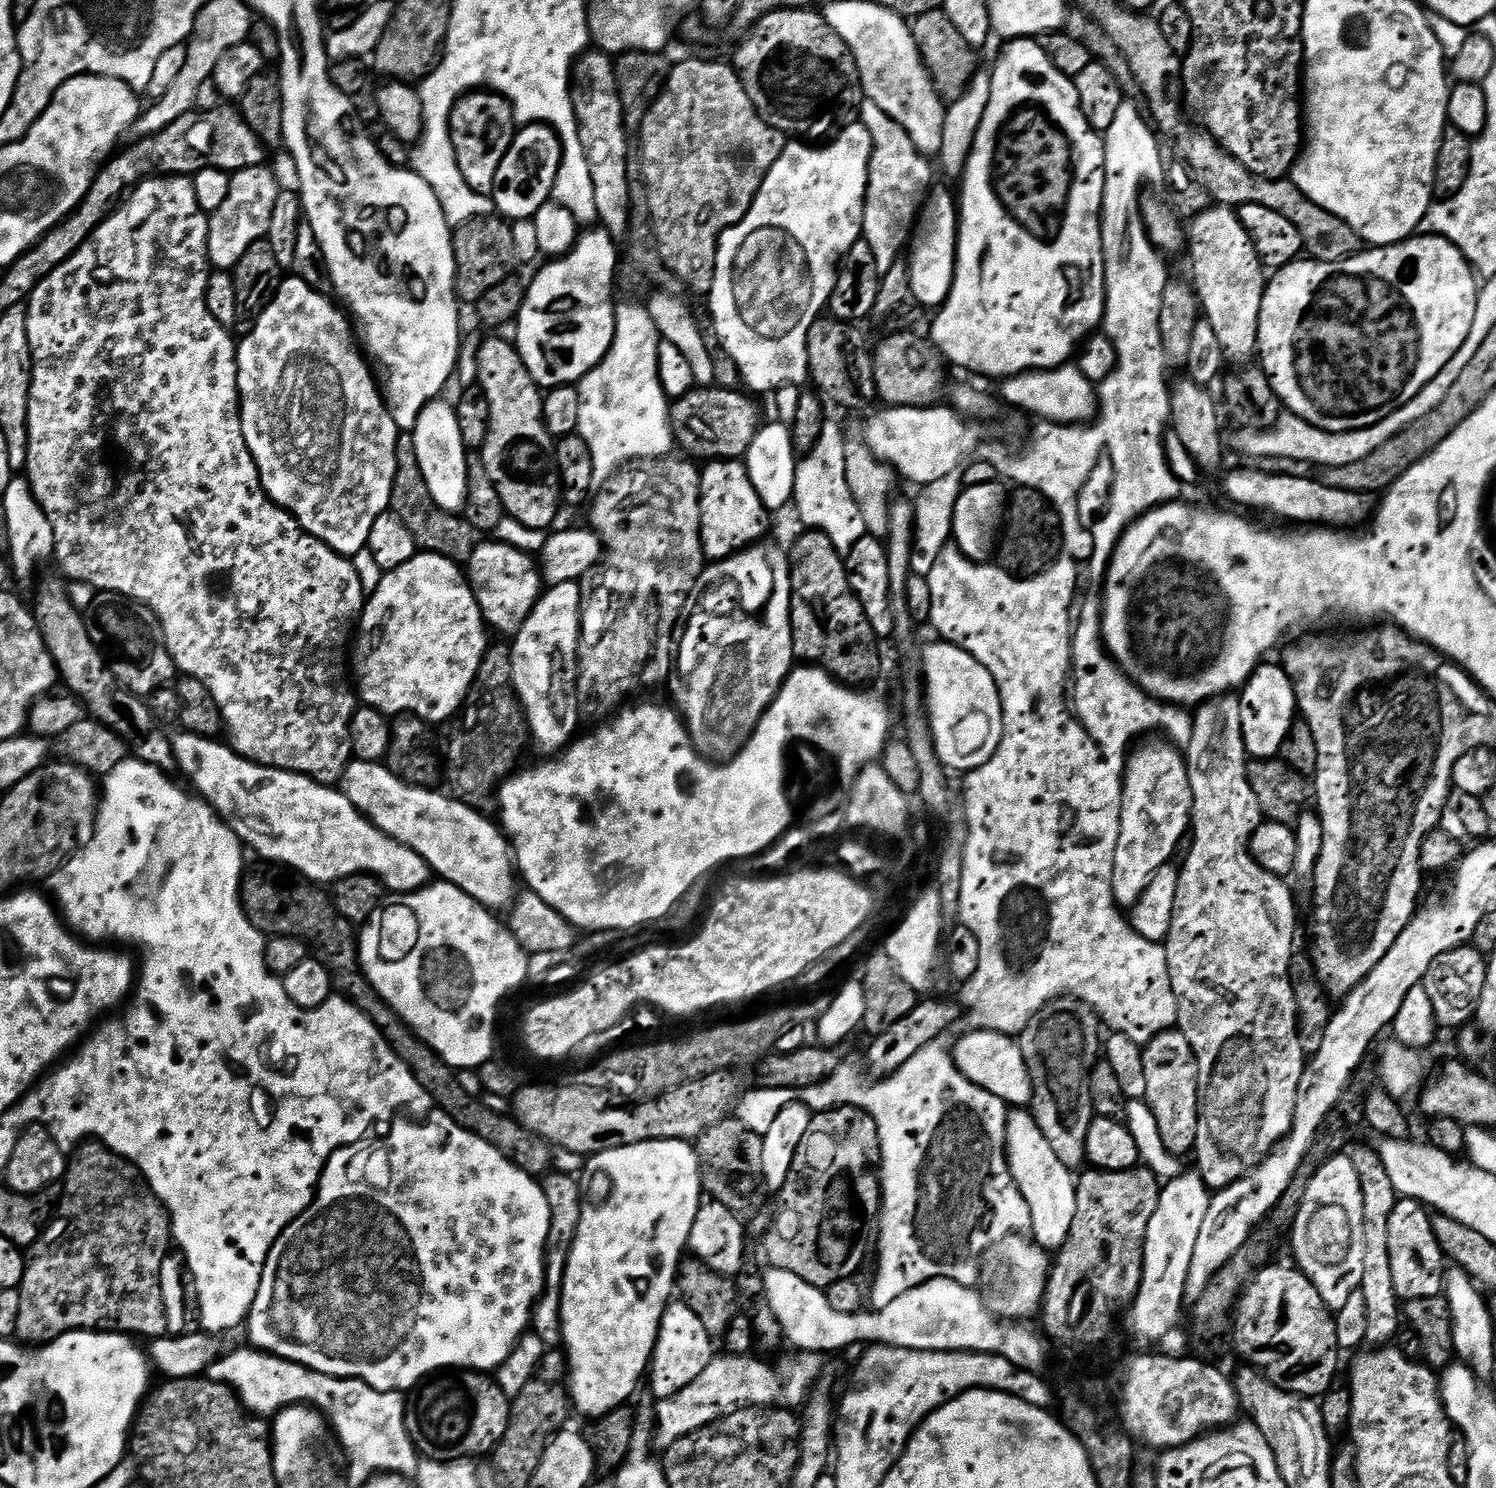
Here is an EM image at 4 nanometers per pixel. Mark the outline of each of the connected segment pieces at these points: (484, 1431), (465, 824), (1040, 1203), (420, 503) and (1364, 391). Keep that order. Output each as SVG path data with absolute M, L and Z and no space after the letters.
M448 1370L433 1375L411 1389L406 1400L406 1426L417 1453L426 1460L466 1460L497 1451L512 1419L510 1398L496 1384L491 1375L471 1370Z
M353 759L342 773L343 780L344 796L359 812L374 826L378 826L378 830L417 852L441 881L458 886L470 898L474 898L489 910L497 910L496 908L508 910L516 903L518 872L514 867L514 856L510 851L509 841L503 831L493 821L492 825L473 805L465 804L463 800L453 798L451 795L448 797L440 792L432 792L436 790L428 786L409 784L403 776L397 776L384 762Z
M1009 1111L1006 1146L1010 1174L1022 1198L1026 1198L1026 1206L1030 1206L1031 1239L1045 1250L1063 1248L1068 1241L1070 1226L1074 1226L1077 1177L1073 1169L1062 1166L1058 1154L1050 1150L1050 1142L1046 1142L1046 1134L1042 1134L1042 1130L1036 1125L1031 1111Z
M402 444L396 448L396 477L390 511L410 530L410 534L416 539L417 549L444 556L461 566L467 565L471 555L474 554L478 533L468 525L467 520L442 510L436 505L434 498L430 498L426 478L422 478L422 470L418 466L416 451Z
M1413 235L1401 244L1386 244L1383 246L1372 246L1362 250L1356 256L1346 258L1342 262L1322 262L1311 258L1301 258L1279 269L1276 276L1267 281L1260 317L1258 318L1258 364L1268 375L1270 386L1274 394L1280 400L1281 405L1291 415L1310 422L1310 426L1318 426L1327 432L1349 432L1350 430L1362 430L1366 426L1374 426L1374 422L1382 422L1386 414L1394 414L1410 398L1414 398L1458 354L1458 346L1466 342L1470 334L1470 326L1474 322L1474 310L1478 306L1480 288L1478 277L1472 270L1468 259L1446 238L1441 236Z

